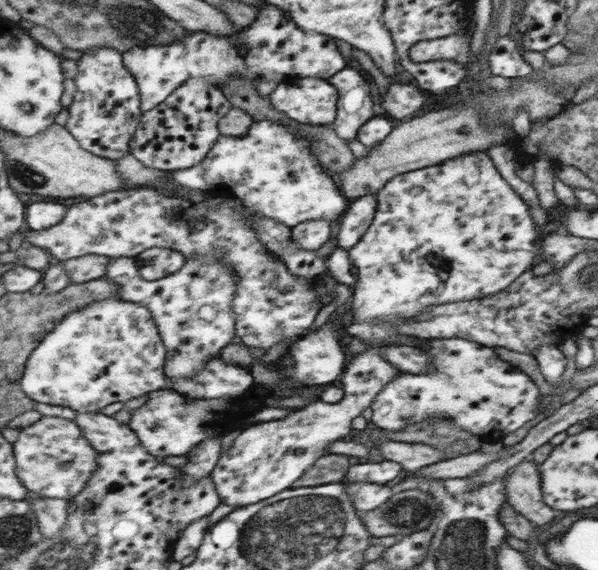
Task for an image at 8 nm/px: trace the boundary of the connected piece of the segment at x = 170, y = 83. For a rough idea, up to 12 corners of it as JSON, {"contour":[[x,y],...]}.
{"contour":[[275,5],[236,36],[190,31],[123,52],[140,109],[190,79],[328,79],[335,38]]}

